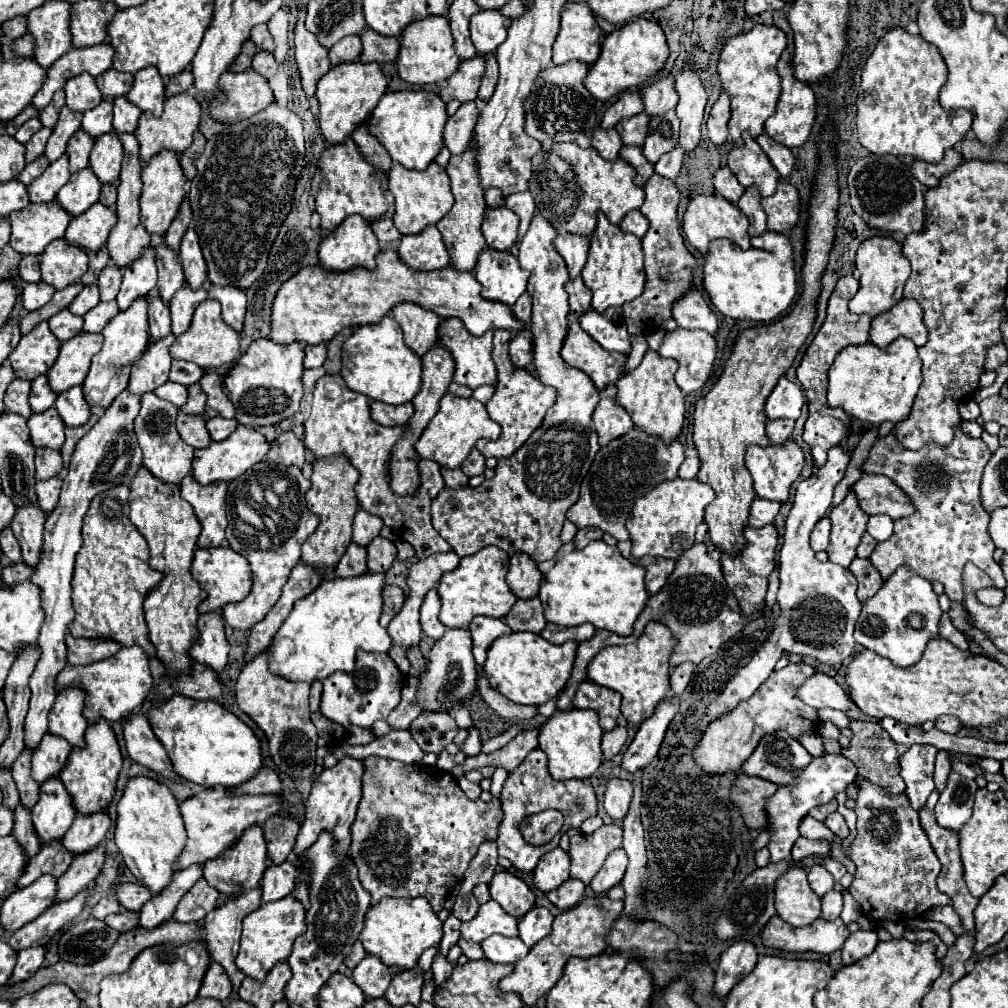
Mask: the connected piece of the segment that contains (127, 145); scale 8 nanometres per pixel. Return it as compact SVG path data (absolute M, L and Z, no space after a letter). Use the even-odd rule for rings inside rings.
M122 133L118 135L120 143L124 147L124 165L122 165L122 173L120 173L120 183L118 183L118 201L116 201L116 227L112 229L106 249L110 259L116 263L118 269L126 269L132 261L136 261L136 257L140 257L140 253L144 253L144 249L150 247L150 233L144 229L144 225L140 223L140 209L138 209L138 199L140 199L140 191L142 191L142 163L140 163L140 145L136 141L136 137L132 133Z

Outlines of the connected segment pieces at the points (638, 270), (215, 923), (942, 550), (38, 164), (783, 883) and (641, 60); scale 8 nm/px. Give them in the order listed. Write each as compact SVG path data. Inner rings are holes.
M630 211L620 225L612 225L604 213L598 213L598 225L590 237L590 255L582 269L584 285L592 291L592 307L596 311L606 311L608 307L624 305L644 291L644 255L638 237L648 231L648 219L640 211Z
M256 887L256 889L252 889L252 891L244 891L244 893L236 895L236 897L230 897L226 903L222 903L220 907L216 907L212 913L208 913L208 915L204 917L204 921L206 921L206 937L204 937L204 941L208 943L212 961L220 963L220 965L226 969L226 973L228 973L232 985L234 985L234 997L238 997L236 993L238 993L238 989L240 989L242 979L246 977L246 975L240 973L240 969L236 969L236 965L234 965L234 959L236 959L236 953L238 953L238 943L240 943L240 933L242 933L242 919L244 919L248 913L252 913L252 911L258 909L258 905L262 903L260 895L262 895L262 889L260 889L260 887Z
M962 427L956 429L956 437L950 445L924 445L924 449L918 451L904 449L894 433L876 439L870 457L860 469L892 479L908 495L916 511L912 517L896 519L892 537L878 543L870 555L870 561L880 569L882 579L888 579L900 565L908 565L920 577L940 581L946 587L946 595L952 601L962 603L962 571L964 565L972 561L994 581L994 587L1004 589L1006 579L1000 565L992 559L996 547L988 533L990 515L980 505L980 477L990 455L984 441L968 437Z
M40 155L38 159L34 159L32 163L28 163L26 167L24 167L24 171L18 175L18 179L24 183L24 185L30 185L30 181L34 181L36 177L40 177L42 175L42 171L48 167L48 159L44 157L44 155Z
M790 867L778 877L774 905L778 915L794 927L810 925L820 917L820 897L810 889L802 867Z
M640 19L622 25L606 35L602 43L600 57L590 65L588 75L584 77L584 87L600 101L608 101L610 97L624 93L636 85L642 85L650 77L654 77L668 59L668 45L662 27L656 21Z

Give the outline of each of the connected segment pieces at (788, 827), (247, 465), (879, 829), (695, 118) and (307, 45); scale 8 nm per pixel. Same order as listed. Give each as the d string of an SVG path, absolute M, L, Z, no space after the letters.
M824 753L822 757L814 757L804 769L800 769L792 785L778 785L772 799L766 801L766 813L768 813L766 829L770 831L770 841L768 841L770 861L778 863L782 859L790 859L790 849L794 841L800 837L798 833L800 821L808 815L812 807L824 805L832 801L838 793L846 791L846 787L854 783L854 779L856 779L856 765L850 759L836 753Z
M240 425L228 439L218 441L218 443L212 441L208 447L196 449L190 475L200 485L210 485L214 481L232 481L232 479L240 477L242 473L246 473L248 469L252 469L252 465L260 463L268 451L270 451L270 443L266 441L266 437L262 433L258 433L256 429Z
M856 779L856 839L852 841L850 859L856 865L856 875L850 885L850 895L860 903L862 915L874 923L894 919L898 923L912 921L922 913L938 907L952 905L950 897L938 891L936 877L940 861L920 827L918 811L910 807L904 793L890 795L888 791L872 785L870 781Z
M684 67L676 75L676 91L680 95L676 115L680 119L680 145L692 151L700 143L700 125L704 119L706 91L698 73L692 67Z
M306 7L298 9L298 21L296 21L296 65L302 77L302 87L306 95L314 95L316 83L324 73L330 71L330 61L328 61L328 49L316 41L316 35L310 33L304 27L304 17L306 17Z

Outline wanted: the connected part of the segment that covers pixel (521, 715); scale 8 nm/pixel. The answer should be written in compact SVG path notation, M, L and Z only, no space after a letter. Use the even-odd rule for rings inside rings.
M480 673L480 681L478 681L478 693L482 695L482 699L504 719L516 719L516 721L524 721L524 719L532 719L538 713L538 707L524 707L518 703L508 701L504 695L496 693L490 685L488 679L484 677L484 673Z

